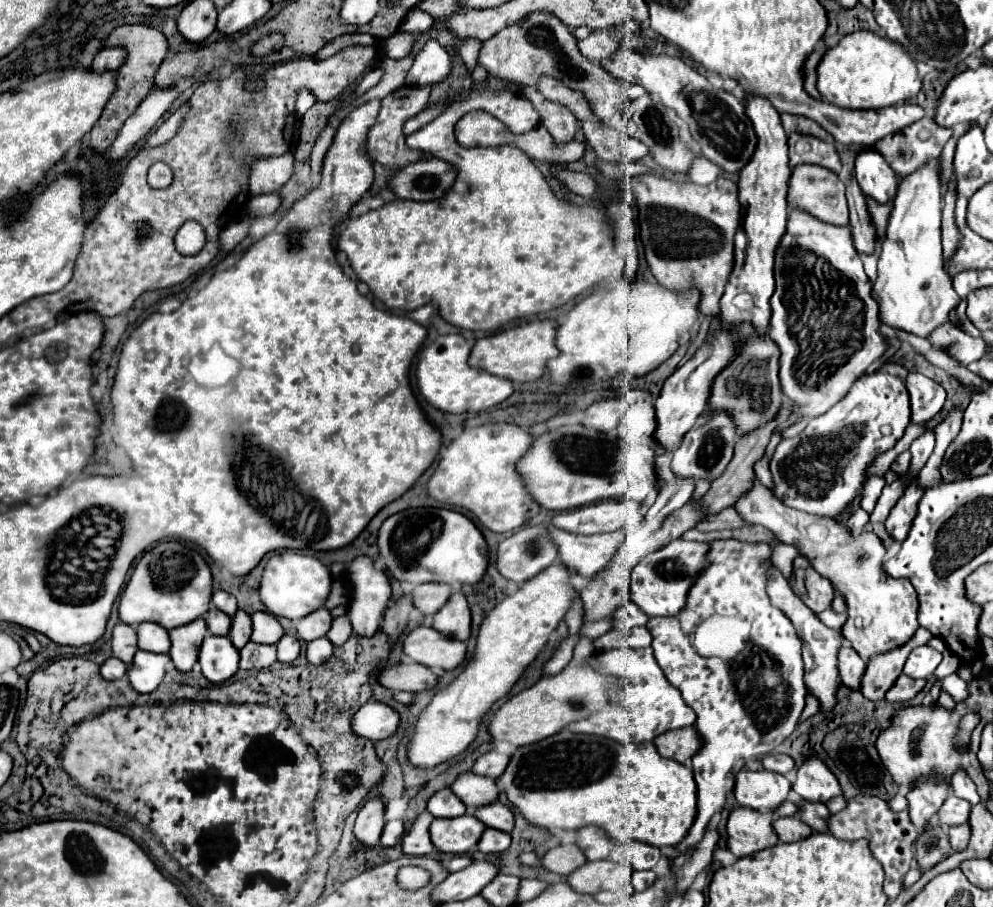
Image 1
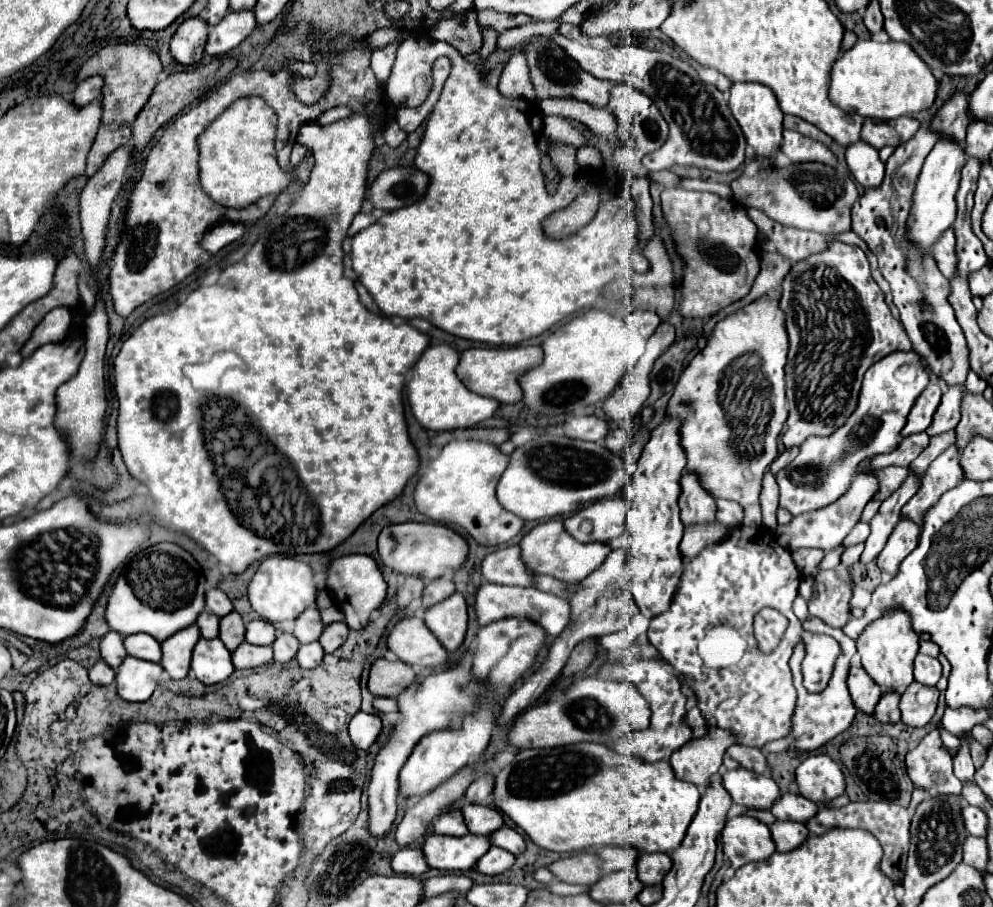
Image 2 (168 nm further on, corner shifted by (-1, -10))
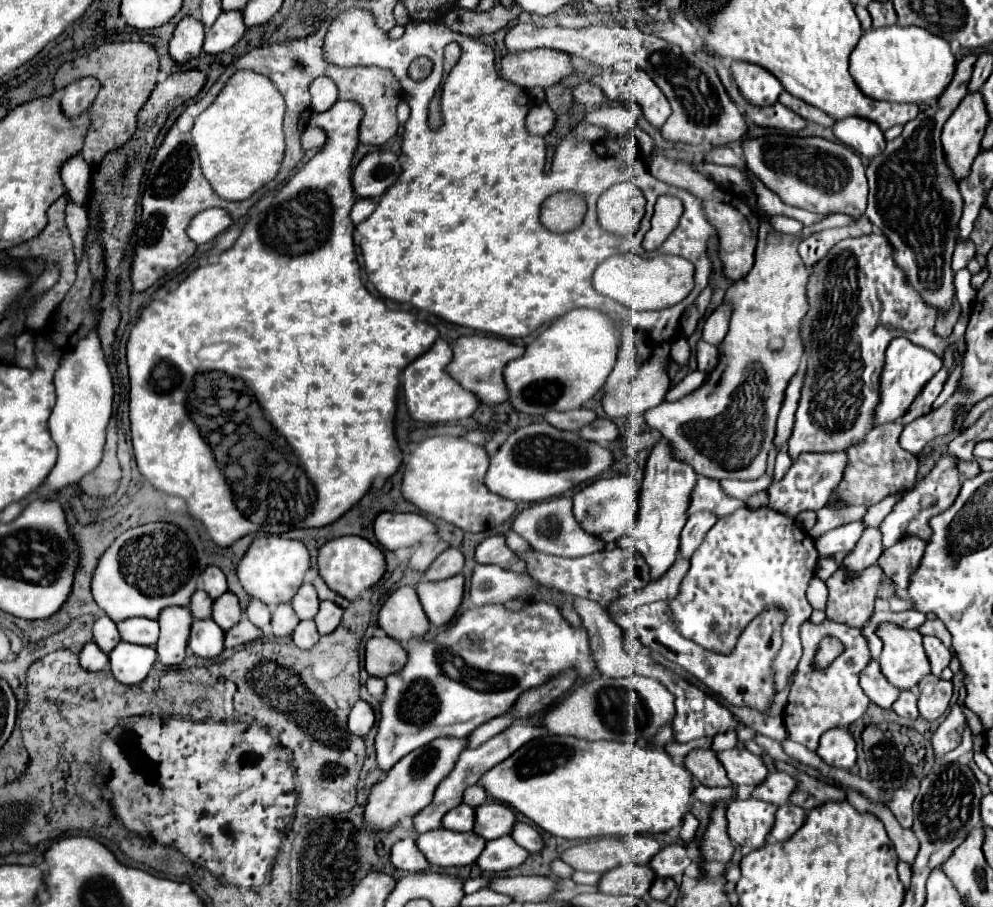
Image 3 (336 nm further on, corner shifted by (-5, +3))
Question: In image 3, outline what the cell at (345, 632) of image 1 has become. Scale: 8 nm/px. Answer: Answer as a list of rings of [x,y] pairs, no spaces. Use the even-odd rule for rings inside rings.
[[[320,602],[320,612],[316,614],[314,622],[318,626],[318,632],[324,636],[324,634],[332,634],[336,628],[338,628],[338,622],[342,620],[342,614],[344,610],[340,606],[336,606],[334,602]]]

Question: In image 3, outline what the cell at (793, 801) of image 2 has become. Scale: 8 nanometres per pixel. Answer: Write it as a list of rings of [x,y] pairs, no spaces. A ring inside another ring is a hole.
[[[772,772],[766,782],[762,782],[760,786],[756,786],[752,790],[752,796],[776,806],[782,806],[790,800],[790,794],[794,792],[794,786],[798,786],[798,782],[794,782],[794,778],[790,774],[782,774],[782,772]]]

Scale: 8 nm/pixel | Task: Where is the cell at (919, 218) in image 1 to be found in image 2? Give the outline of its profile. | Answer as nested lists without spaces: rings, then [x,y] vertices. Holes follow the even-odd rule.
[[[940,139],[934,149],[928,153],[924,169],[918,177],[916,183],[916,193],[914,193],[914,207],[910,213],[910,223],[908,223],[908,235],[910,241],[920,247],[922,251],[930,251],[932,243],[948,229],[952,227],[956,219],[956,191],[960,183],[960,171],[966,163],[966,153],[964,153],[964,143],[954,141],[954,139]]]

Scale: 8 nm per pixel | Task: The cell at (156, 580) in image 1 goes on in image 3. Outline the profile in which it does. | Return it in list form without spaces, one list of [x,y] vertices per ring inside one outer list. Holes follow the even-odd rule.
[[[152,522],[152,524],[144,524],[144,526],[138,526],[138,528],[132,528],[132,530],[124,532],[104,552],[104,556],[100,558],[98,568],[94,572],[94,578],[92,578],[92,594],[94,594],[96,604],[114,622],[122,622],[122,620],[134,618],[134,616],[158,620],[158,614],[166,606],[188,606],[190,604],[190,598],[196,590],[198,576],[200,576],[198,558],[196,558],[192,542],[184,534],[184,530],[180,530],[176,524]]]

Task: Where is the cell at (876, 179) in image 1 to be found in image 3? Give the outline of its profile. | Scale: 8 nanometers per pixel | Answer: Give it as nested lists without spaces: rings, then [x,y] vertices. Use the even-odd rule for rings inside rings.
[[[852,116],[852,118],[838,120],[832,130],[834,130],[834,136],[842,144],[850,146],[858,156],[862,156],[866,160],[876,158],[886,148],[882,130],[874,122],[864,120],[864,118]]]

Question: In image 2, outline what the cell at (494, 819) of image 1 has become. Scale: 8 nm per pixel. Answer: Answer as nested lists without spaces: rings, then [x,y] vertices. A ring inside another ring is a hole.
[[[502,827],[494,835],[490,835],[490,841],[492,841],[492,845],[510,851],[516,857],[520,853],[524,853],[524,849],[526,849],[526,843],[524,843],[522,835],[518,835],[514,829],[508,829],[508,827]]]

